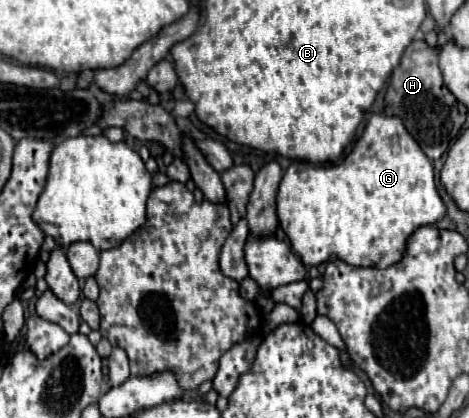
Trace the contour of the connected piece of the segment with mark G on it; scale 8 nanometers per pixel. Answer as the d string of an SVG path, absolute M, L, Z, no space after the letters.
M377 113L369 117L363 135L341 163L313 165L307 161L293 161L281 179L276 205L279 225L305 265L319 265L329 257L339 257L353 267L385 269L401 259L405 243L417 227L433 225L445 217L445 205L435 187L431 161L407 133L401 119Z

